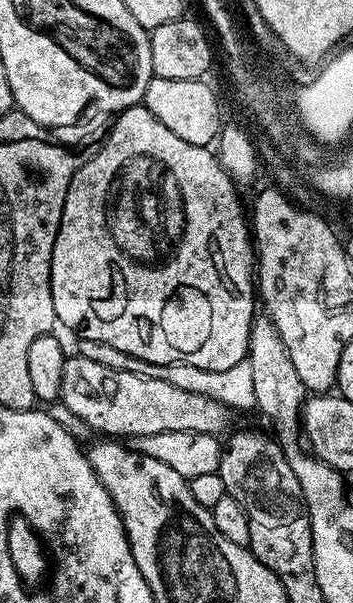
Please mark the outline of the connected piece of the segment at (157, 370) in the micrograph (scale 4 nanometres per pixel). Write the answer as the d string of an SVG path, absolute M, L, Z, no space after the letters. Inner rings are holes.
M80 339L78 353L90 361L98 361L98 365L110 365L110 369L122 369L126 373L142 373L146 377L158 377L162 381L170 381L170 385L178 385L182 389L190 389L190 393L202 393L206 397L216 399L227 407L235 409L237 412L255 408L256 398L254 397L254 381L250 365L247 361L238 365L230 365L230 369L221 371L211 371L210 369L198 369L194 365L185 363L151 363L142 361L138 357L130 357L114 345L102 345L98 341ZM240 410L240 411L239 411Z

